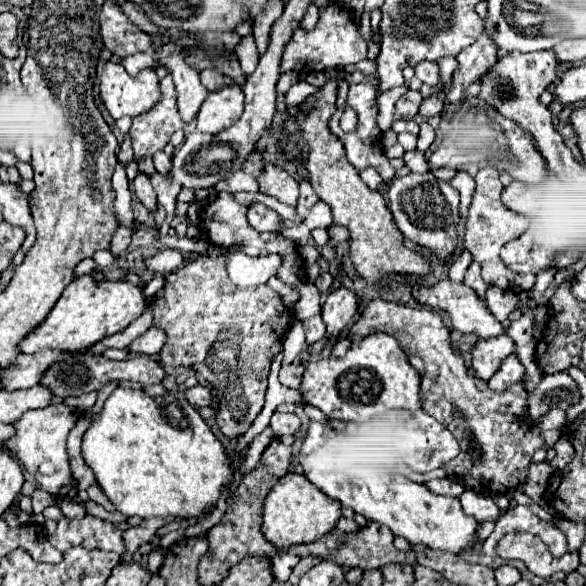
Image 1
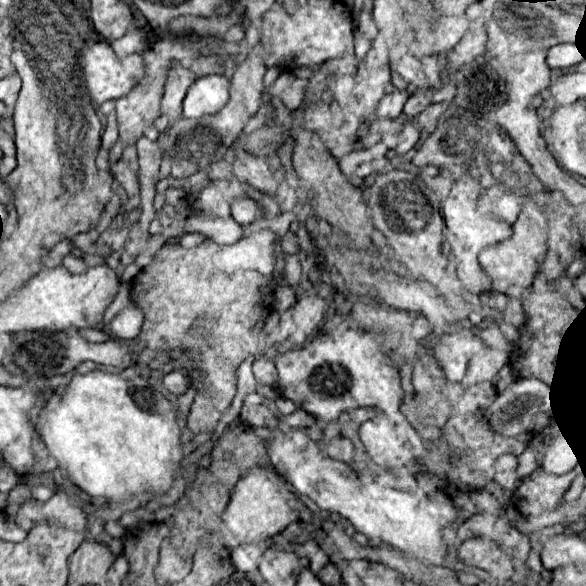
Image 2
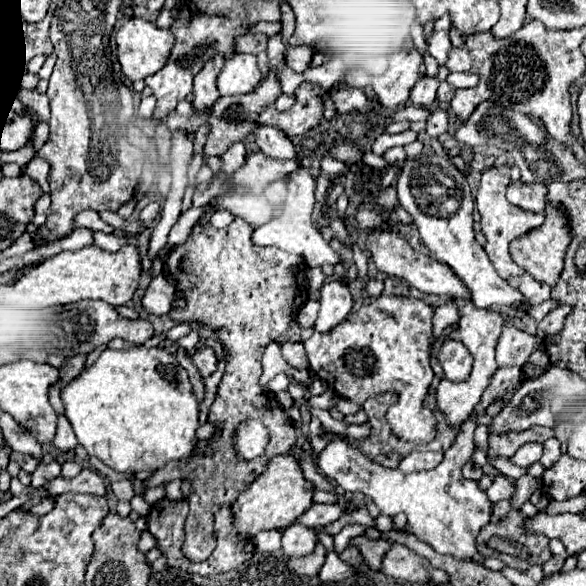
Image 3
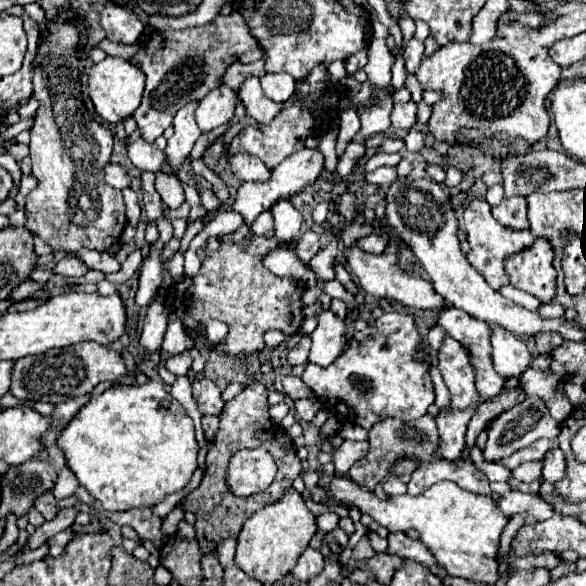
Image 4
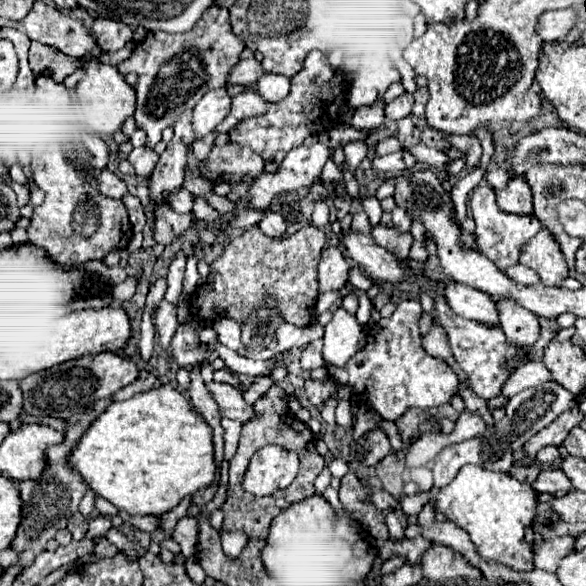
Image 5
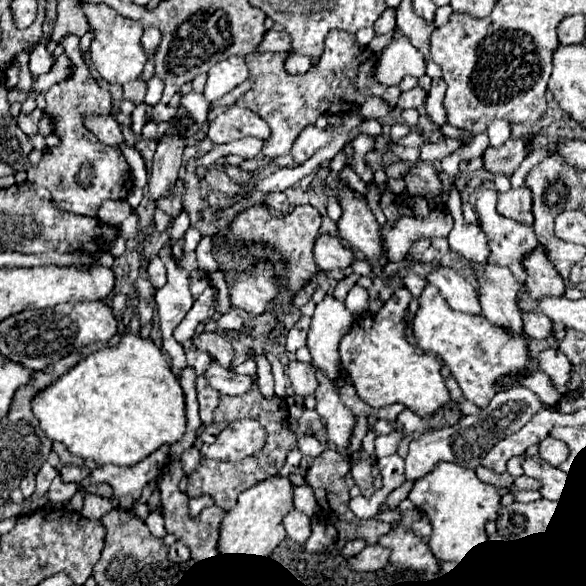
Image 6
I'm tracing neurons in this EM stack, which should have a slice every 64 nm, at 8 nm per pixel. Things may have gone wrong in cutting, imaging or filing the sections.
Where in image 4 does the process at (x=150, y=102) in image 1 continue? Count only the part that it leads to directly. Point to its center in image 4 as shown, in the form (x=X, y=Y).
(x=116, y=86)

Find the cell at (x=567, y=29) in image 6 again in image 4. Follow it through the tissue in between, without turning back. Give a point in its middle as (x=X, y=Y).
(x=566, y=52)

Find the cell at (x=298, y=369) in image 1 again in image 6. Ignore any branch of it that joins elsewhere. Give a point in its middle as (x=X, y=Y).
(x=303, y=376)

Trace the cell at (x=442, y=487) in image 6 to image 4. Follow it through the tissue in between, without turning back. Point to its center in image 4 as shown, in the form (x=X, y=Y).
(x=463, y=529)

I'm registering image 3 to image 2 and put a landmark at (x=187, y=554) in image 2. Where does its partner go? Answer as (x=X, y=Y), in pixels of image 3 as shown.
(x=212, y=533)

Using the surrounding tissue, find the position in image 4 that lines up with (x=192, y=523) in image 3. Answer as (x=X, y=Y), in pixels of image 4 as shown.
(x=204, y=558)

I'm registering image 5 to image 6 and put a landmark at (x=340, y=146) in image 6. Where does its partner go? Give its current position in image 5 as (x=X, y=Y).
(x=331, y=166)

